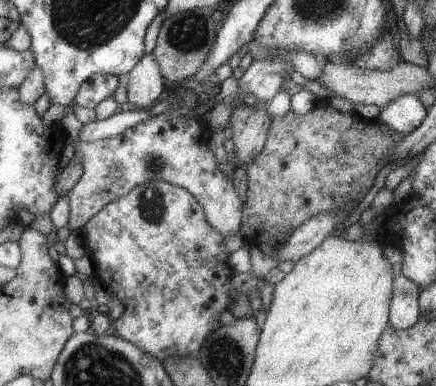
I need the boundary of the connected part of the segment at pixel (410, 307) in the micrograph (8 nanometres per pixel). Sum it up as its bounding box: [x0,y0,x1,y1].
[389,262,420,330]

